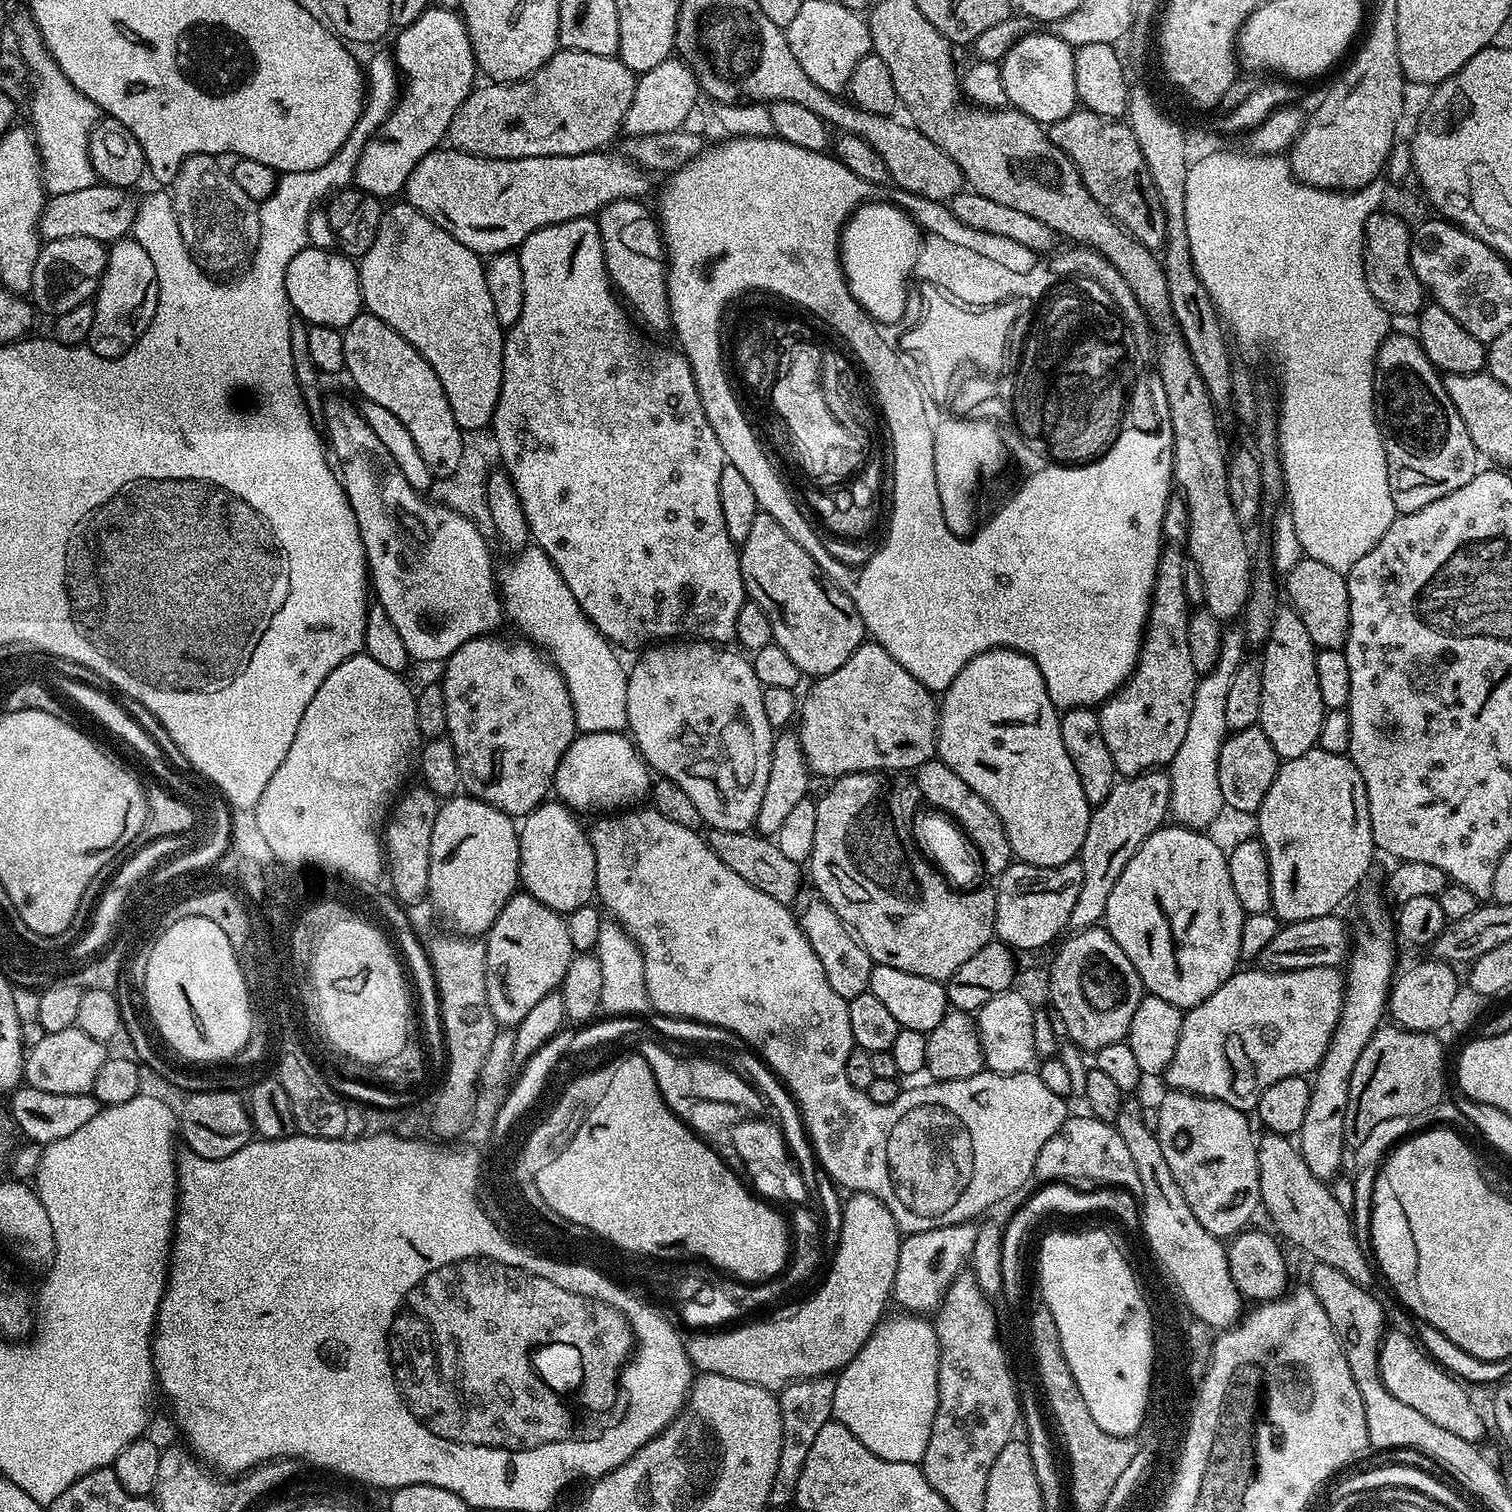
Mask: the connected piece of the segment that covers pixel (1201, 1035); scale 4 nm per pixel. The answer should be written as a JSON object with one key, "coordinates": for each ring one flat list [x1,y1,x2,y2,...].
{"coordinates":[[1339,967,1245,968,1248,968,1245,972,1244,969,1238,970,1229,980,1222,982,1222,986,1218,986,1206,1002,1184,1012,1182,1034,1178,1034,1178,1050,1174,1050,1174,1058,1162,1073,1162,1080,1168,1083,1169,1089,1221,1100,1248,1114,1260,1101,1260,1093,1274,1086,1274,1082,1315,1073,1338,1026,1340,1007,1344,1001,1344,978]]}

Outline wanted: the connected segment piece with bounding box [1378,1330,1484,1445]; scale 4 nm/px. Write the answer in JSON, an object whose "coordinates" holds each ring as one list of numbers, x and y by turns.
{"coordinates":[[1385,1331,1378,1354,1378,1370,1381,1382,1386,1390,1390,1390,1390,1394,1394,1394,1394,1398,1398,1398,1398,1402,1418,1410,1418,1414,1430,1418,1434,1426,1442,1426,1442,1430,1450,1430,1450,1434,1466,1438,1466,1442,1475,1445,1481,1443,1484,1420,1468,1397,1469,1389,1456,1376,1440,1367,1413,1337]]}

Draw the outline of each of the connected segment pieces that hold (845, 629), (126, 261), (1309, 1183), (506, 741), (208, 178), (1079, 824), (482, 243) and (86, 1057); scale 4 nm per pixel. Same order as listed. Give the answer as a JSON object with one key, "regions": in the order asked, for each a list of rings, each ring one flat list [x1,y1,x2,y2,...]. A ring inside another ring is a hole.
{"regions":[[[770,514,756,515,750,534,746,534,738,551,747,599,758,602,758,606,766,610,774,643,786,650,805,677,834,674,834,670,865,643,864,623,848,595,822,574,818,562,814,562]],[[135,238,115,241,107,253,104,276,96,287,92,304,94,326,86,344,95,356,115,360,126,354,126,350,130,350,130,346,134,346,134,342,138,342,138,338,142,338,150,326,150,318,154,318,154,310,158,306,158,278,154,274,154,262,150,262,150,254,142,250]],[[1263,1133,1257,1139,1256,1157,1259,1164,1259,1192,1264,1210,1270,1214,1275,1226,1294,1244,1314,1257,1317,1263,1334,1266,1341,1270,1351,1281,1364,1287,1371,1287,1376,1274,1369,1255,1351,1225,1351,1215,1344,1211,1334,1198,1331,1187,1316,1175,1312,1174,1300,1154,1299,1147,1283,1133]],[[477,638,468,640,466,643,458,646,447,660,443,661,444,680,439,681,440,689,444,695,446,706,446,726,448,731,446,739,452,744,454,758,457,759,458,774,460,775,460,787,467,795,478,798,498,810,502,810,508,816,513,818,523,818,549,799,553,791,553,780,555,771,558,770,559,760,565,754,573,739,578,735,576,727,576,715,572,699,568,693,568,683,562,678,562,674,556,669,555,664,548,659,547,655,535,644,527,639,519,638,513,644,507,644,504,640,492,640,493,638]],[[212,154,186,158,170,185,170,195,178,230,182,234,182,242,186,250,203,272,216,278,224,278,243,269,248,261,253,259,260,237,260,209,241,187,235,185,231,175,225,169,224,172,220,169,220,164,216,160,219,159]],[[992,648,958,670,958,678,950,682,938,700,936,756,950,766,978,798,990,802,994,814,998,814,1002,826,1006,826,1010,850,1019,863,1053,868,1079,857,1082,842,1086,842,1093,805,1089,804,1086,794,1082,794,1078,770,1074,770,1074,762,1070,762,1070,754,1062,742,1060,716,1046,690,1042,670,1038,670,1026,653,1017,652,1015,648]],[[437,150,426,154,404,183,403,195,430,222,442,226,446,234,458,238,462,246,474,250,481,258,519,249,530,234,546,226,571,220,595,217,610,202,640,200,648,192,649,173,623,155,611,156,608,150,597,150,577,156,535,156,517,160,491,160,471,156,469,152]],[[75,1026,57,1032,45,1032,38,1046,27,1049,23,1083,30,1088,47,1090,49,1094,91,1093,94,1078,98,1078,98,1070,102,1070,106,1059,104,1048,105,1041,90,1038,90,1034]]]}

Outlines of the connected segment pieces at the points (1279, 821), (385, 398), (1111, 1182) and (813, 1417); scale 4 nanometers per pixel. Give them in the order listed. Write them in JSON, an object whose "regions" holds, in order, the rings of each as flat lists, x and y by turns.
{"regions":[[[1317,746,1306,754,1298,754,1298,758,1283,761,1255,815,1258,839,1266,850,1270,870,1272,912,1281,922,1333,915,1336,907,1359,886,1372,864,1374,845,1366,786,1348,756,1330,754]],[[367,310,361,311,343,333,344,367,347,375,352,375,360,396,390,410,406,426,433,477,454,474,462,457,463,431,454,422,454,410,450,410,446,390,442,390,442,382,438,382,438,374,434,374,430,362,402,334,390,330,382,318]],[[1091,1114,1083,1115,1069,1115,1054,1138,1038,1150,1035,1179,1040,1179,1040,1182,1075,1182,1080,1186,1127,1188,1133,1194,1139,1193,1137,1167,1115,1123,1098,1120]],[[831,1375,811,1376,805,1380,793,1380,779,1389,780,1413,782,1414,782,1450,778,1453,778,1470,774,1470,774,1482,770,1482,769,1505,773,1509,791,1505,796,1499,798,1477,802,1475,802,1466,806,1466,806,1454,818,1438,818,1430,833,1419,835,1379]]]}

